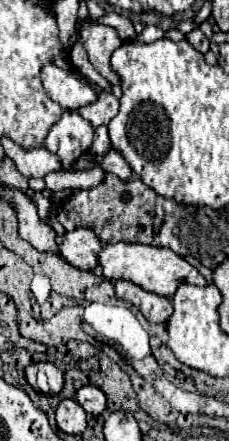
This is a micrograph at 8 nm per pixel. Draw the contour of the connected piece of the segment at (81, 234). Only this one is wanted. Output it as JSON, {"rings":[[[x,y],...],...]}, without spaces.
{"rings":[[[77,228],[57,236],[59,256],[79,270],[93,270],[97,266],[97,252],[101,250],[101,240],[89,228]]]}

